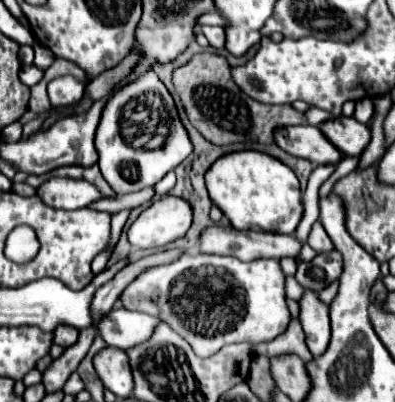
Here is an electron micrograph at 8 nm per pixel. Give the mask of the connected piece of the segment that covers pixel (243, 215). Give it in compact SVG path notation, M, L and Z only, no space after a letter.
M233 151L219 157L205 173L211 201L225 213L235 229L293 233L301 221L303 205L295 173L279 159L261 151Z

